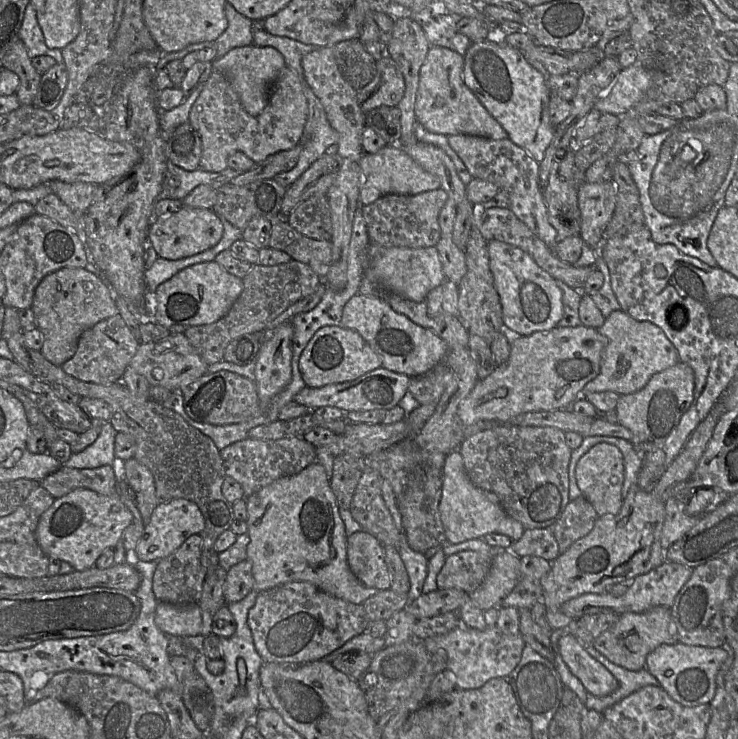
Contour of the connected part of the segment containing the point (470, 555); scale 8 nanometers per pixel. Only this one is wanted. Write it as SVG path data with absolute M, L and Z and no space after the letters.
M464 550L446 557L436 577L439 588L457 588L467 594L475 591L485 580L493 561L490 552Z

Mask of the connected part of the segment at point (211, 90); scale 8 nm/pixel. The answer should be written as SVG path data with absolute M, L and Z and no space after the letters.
M286 66L271 85L267 105L257 116L251 116L244 110L238 94L223 74L212 72L190 110L188 122L201 138L200 168L208 172L221 172L228 168L228 157L236 151L244 153L255 163L260 163L275 153L294 148L301 140L307 116L308 104L301 81L297 74Z

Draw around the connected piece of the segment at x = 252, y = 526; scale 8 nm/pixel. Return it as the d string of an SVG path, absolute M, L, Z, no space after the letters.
M314 462L298 474L279 478L245 498L249 544L246 548L247 559L252 563L254 578L253 589L265 591L279 585L303 581L309 582L320 590L354 604L363 604L379 590L363 585L352 573L347 562L347 535L340 517L339 506L331 489L325 468Z

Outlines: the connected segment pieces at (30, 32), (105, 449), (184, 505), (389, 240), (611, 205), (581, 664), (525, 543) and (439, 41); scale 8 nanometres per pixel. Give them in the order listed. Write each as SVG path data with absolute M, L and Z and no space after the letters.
M31 3L26 7L19 31L19 38L24 43L30 58L47 55L54 58L58 64L64 64L61 50L47 47L43 32L37 20L36 10Z
M105 422L97 439L84 450L72 453L64 466L68 468L97 468L112 465L115 460L114 444L117 431L110 422Z
M174 498L170 501L159 503L153 510L150 520L137 543L137 557L142 561L157 562L177 550L189 536L199 534L204 527L204 517L193 501Z
M441 188L416 195L387 194L371 204L362 205L362 214L366 222L371 244L383 247L426 248L435 247L441 238L439 213L448 200L448 194Z
M613 181L582 182L578 189L580 209L579 236L584 243L595 249L602 244L605 228L616 206L617 188Z
M565 632L559 638L558 651L571 673L581 681L588 693L601 697L618 688L617 679L573 635Z
M552 526L525 529L522 537L513 541L506 550L512 551L519 557L532 555L548 561L553 561L560 555L557 540L552 532Z
M430 7L419 12L407 13L423 29L431 46L448 48L464 56L472 44L471 40L456 30L458 18L450 13L434 13Z

